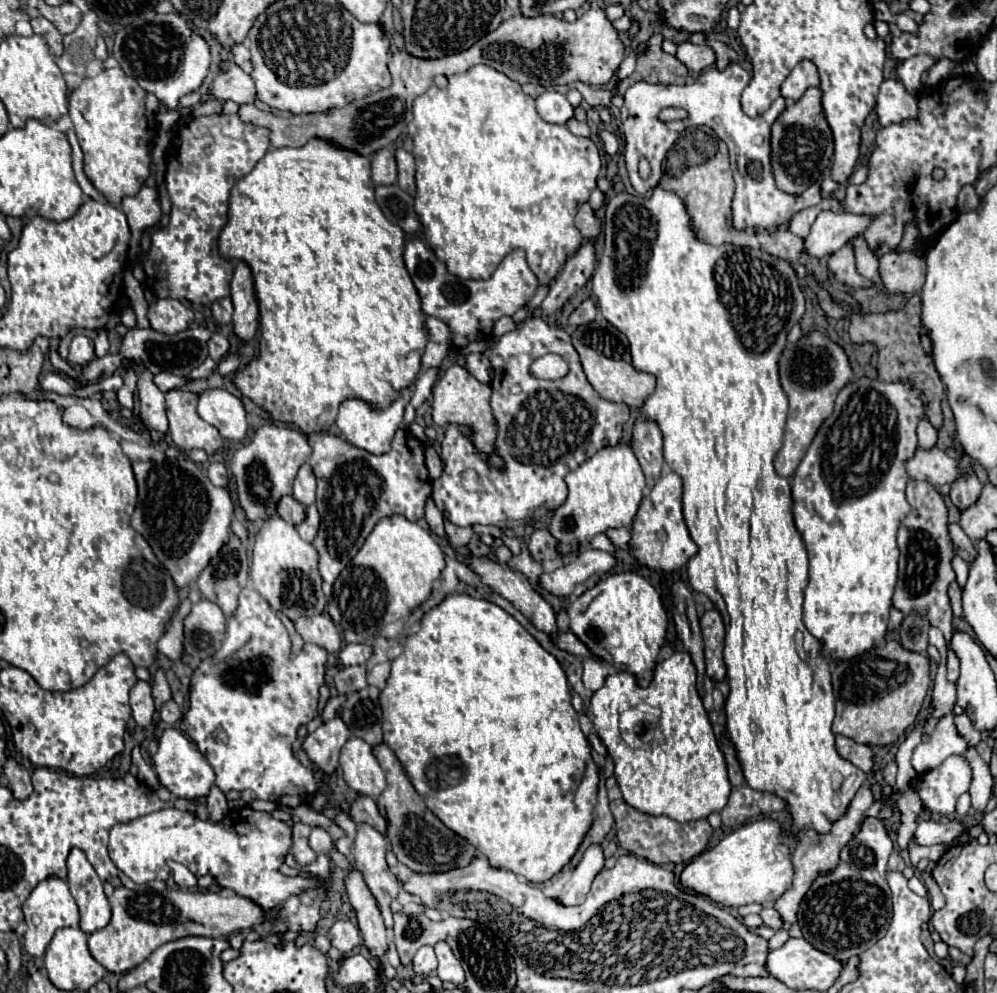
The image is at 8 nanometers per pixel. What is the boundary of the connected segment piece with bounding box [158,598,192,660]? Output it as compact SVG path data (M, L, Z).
M184 598L172 618L172 624L170 628L166 630L166 634L158 640L158 652L162 652L164 656L168 656L170 660L178 660L180 654L182 654L182 622L184 618L190 614L190 608L192 608L192 602L188 598Z

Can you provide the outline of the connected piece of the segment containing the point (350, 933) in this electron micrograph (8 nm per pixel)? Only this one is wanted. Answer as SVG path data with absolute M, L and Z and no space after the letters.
M348 920L334 922L334 926L328 930L328 938L330 938L332 946L338 948L342 954L350 952L352 948L356 948L362 942L358 928Z

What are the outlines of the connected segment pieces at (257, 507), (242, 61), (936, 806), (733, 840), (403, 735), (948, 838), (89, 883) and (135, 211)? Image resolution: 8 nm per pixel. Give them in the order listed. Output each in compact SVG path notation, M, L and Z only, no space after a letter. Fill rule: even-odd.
M262 426L256 430L250 444L238 448L232 456L230 468L236 478L238 502L246 514L246 520L270 520L276 516L276 506L282 496L292 494L292 482L296 478L298 468L312 454L306 436L292 426Z
M238 44L238 46L232 46L232 54L234 54L234 60L236 64L244 70L244 72L252 72L252 64L250 64L250 52L244 44Z
M950 756L938 768L920 776L916 792L926 810L952 818L956 814L956 802L960 794L970 788L970 780L972 770L968 762L964 758Z
M772 818L748 822L728 834L718 846L694 858L682 872L682 886L708 896L720 906L738 908L742 904L764 904L778 900L792 884L794 866L790 850L780 842L780 824Z
M470 594L446 596L438 606L434 606L432 610L428 610L422 616L420 630L406 638L402 654L396 660L392 660L392 674L386 682L386 688L380 692L380 706L382 706L382 716L384 716L384 722L382 722L384 744L398 756L398 760L402 762L414 788L418 790L420 796L424 796L426 806L450 830L454 830L458 836L466 838L472 846L478 848L478 852L488 856L492 866L514 870L514 874L520 874L528 882L538 884L538 882L552 878L556 872L560 872L570 862L570 858L578 850L578 846L592 822L594 798L596 798L596 788L598 788L598 768L594 762L592 762L592 766L586 766L586 762L590 758L590 744L580 730L578 714L572 708L572 694L570 694L568 680L566 680L562 666L550 652L546 652L538 644L538 640L532 634L526 632L526 628L522 628L518 624L518 620L514 620L508 612L504 612L500 606L496 606L488 600L474 598ZM552 794L557 794L554 800L550 800Z
M930 820L930 822L918 824L918 828L914 832L914 840L920 846L932 846L932 844L942 844L942 842L952 842L964 830L966 830L966 826L958 820L950 820L946 824Z
M72 848L68 856L68 886L80 908L80 928L92 934L110 922L110 904L102 890L102 882L80 848Z
M142 186L136 196L126 196L122 198L122 212L128 218L132 236L140 240L142 232L154 224L158 224L162 212L160 212L160 202L158 202L158 192L156 188Z

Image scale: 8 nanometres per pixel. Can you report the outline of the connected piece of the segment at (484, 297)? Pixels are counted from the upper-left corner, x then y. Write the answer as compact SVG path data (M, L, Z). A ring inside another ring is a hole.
M414 238L406 244L404 260L412 282L422 298L422 312L426 316L436 316L450 326L454 336L452 344L456 348L492 336L494 322L504 314L512 316L536 294L538 288L536 274L530 270L524 250L512 250L488 280L462 280L458 276L452 276L446 264L438 260L430 246L420 238Z

